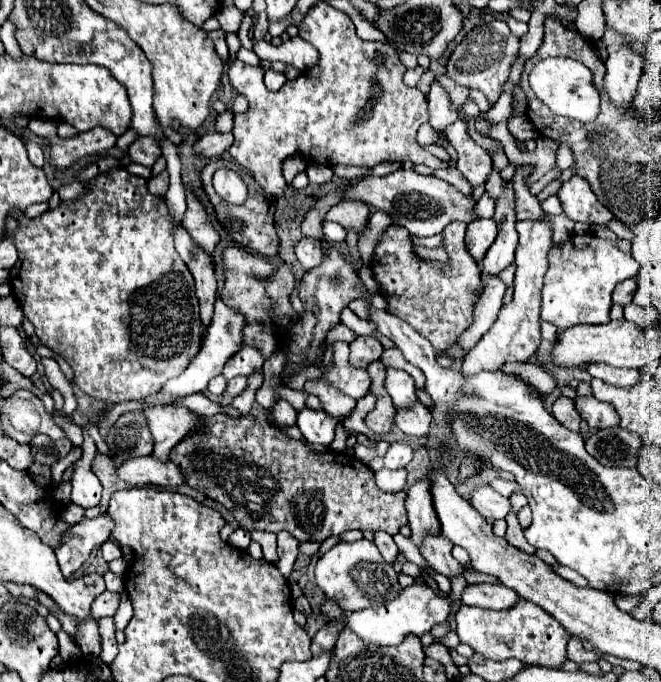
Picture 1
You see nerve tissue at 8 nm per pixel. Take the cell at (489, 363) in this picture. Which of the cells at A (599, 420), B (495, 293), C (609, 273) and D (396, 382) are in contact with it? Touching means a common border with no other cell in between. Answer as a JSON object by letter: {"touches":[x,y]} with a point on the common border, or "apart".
{"A":"apart","B":{"touches":[486,331]},"C":{"touches":[542,281]},"D":"apart"}

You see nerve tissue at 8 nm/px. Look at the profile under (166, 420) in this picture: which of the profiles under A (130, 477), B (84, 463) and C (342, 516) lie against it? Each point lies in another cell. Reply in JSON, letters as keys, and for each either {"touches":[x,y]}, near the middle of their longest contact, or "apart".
{"A":{"touches":[159,459]},"B":"apart","C":{"touches":[190,435]}}

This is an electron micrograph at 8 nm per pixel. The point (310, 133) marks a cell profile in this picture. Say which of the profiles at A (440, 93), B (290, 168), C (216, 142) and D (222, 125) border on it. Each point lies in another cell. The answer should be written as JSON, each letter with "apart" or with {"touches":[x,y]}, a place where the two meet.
{"A":{"touches":[427,109]},"B":{"touches":[288,157]},"C":{"touches":[233,141]},"D":{"touches":[233,122]}}

